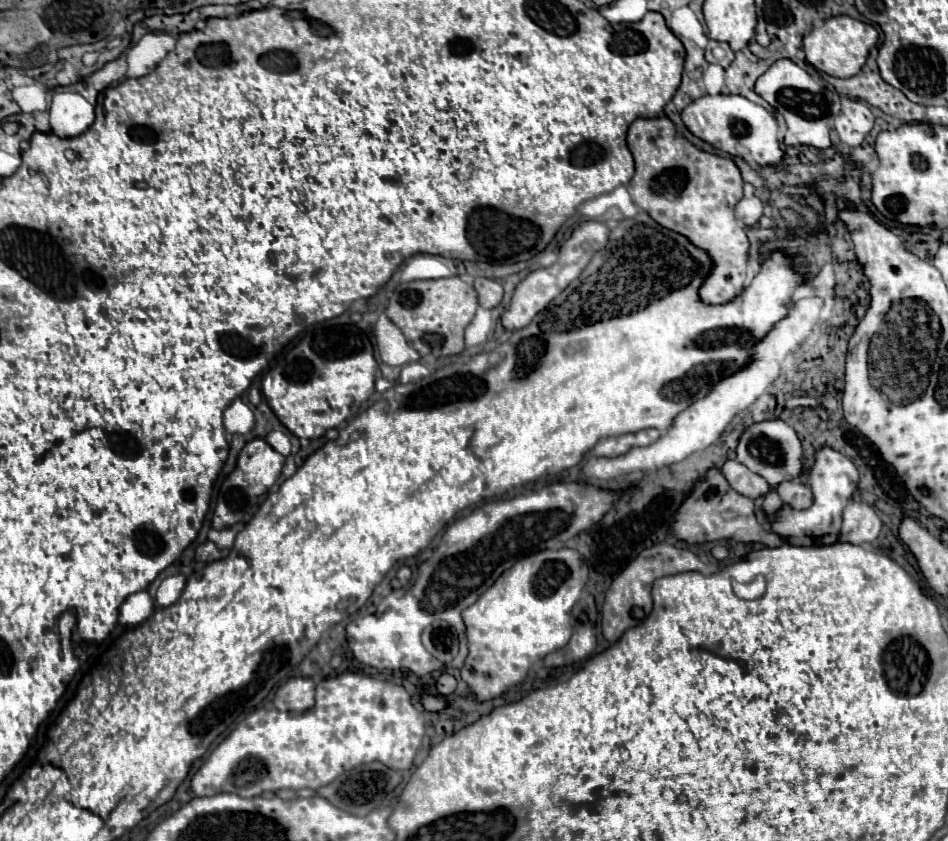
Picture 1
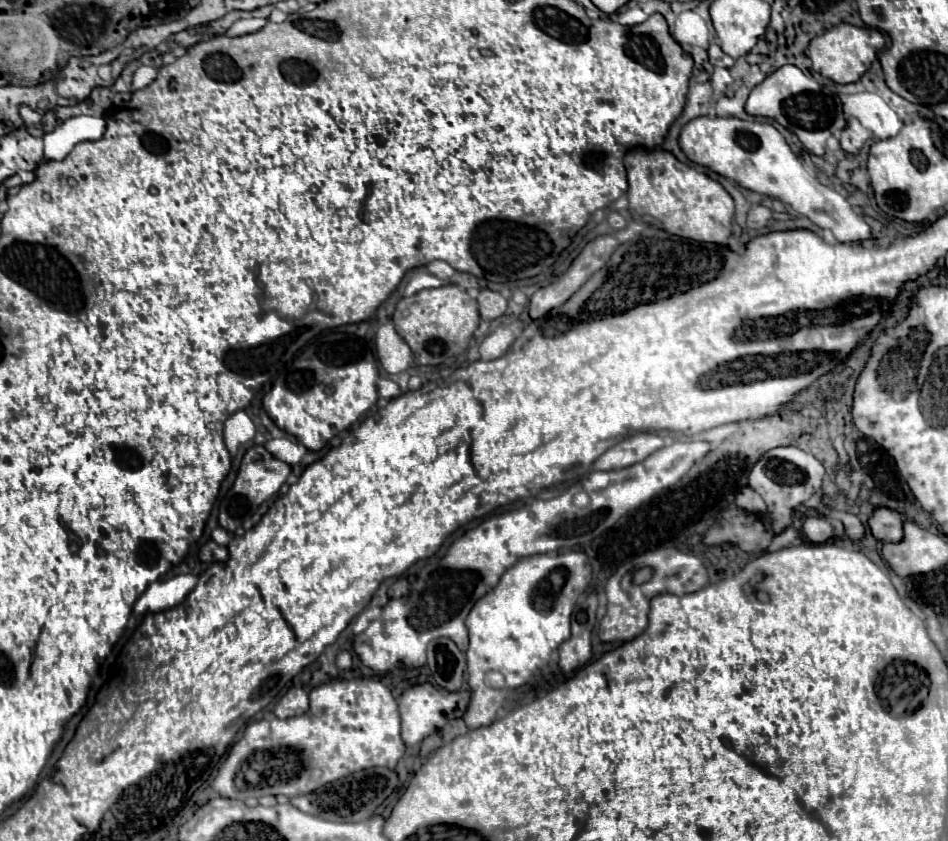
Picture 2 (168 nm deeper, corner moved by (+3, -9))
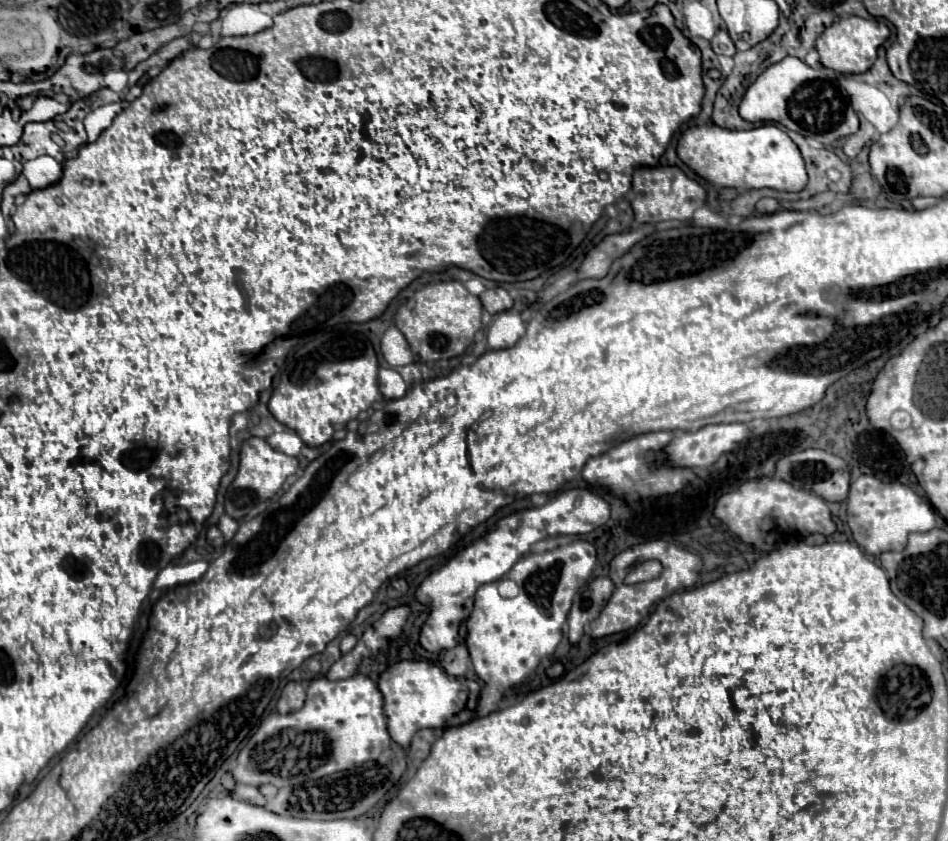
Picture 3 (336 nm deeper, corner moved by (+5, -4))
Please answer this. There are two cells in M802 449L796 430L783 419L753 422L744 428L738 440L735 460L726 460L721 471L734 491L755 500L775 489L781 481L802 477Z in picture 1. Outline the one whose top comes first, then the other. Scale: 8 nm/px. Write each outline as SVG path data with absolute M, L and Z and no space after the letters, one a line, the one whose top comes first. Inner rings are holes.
M783 419L762 420L744 428L736 446L735 461L748 467L752 473L760 475L772 489L775 489L781 481L802 477L802 449L796 430Z
M726 460L721 471L726 476L730 487L746 498L755 500L763 497L772 489L766 480L757 473L752 473L748 467L745 467L739 461Z

